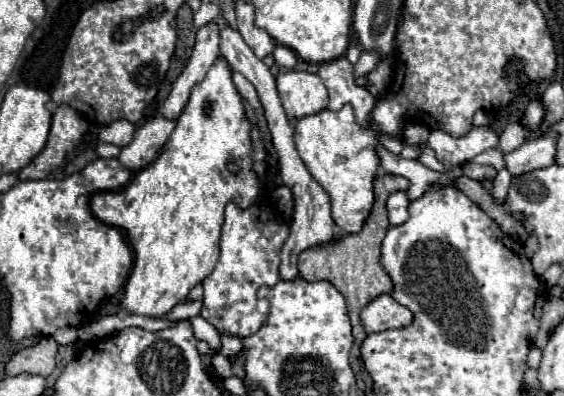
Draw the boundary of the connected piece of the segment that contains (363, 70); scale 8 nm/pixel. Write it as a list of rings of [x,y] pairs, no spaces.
[[[363,50],[357,64],[355,64],[355,76],[363,76],[363,74],[369,74],[377,64],[381,62],[381,56],[379,52],[373,52],[373,50]]]

